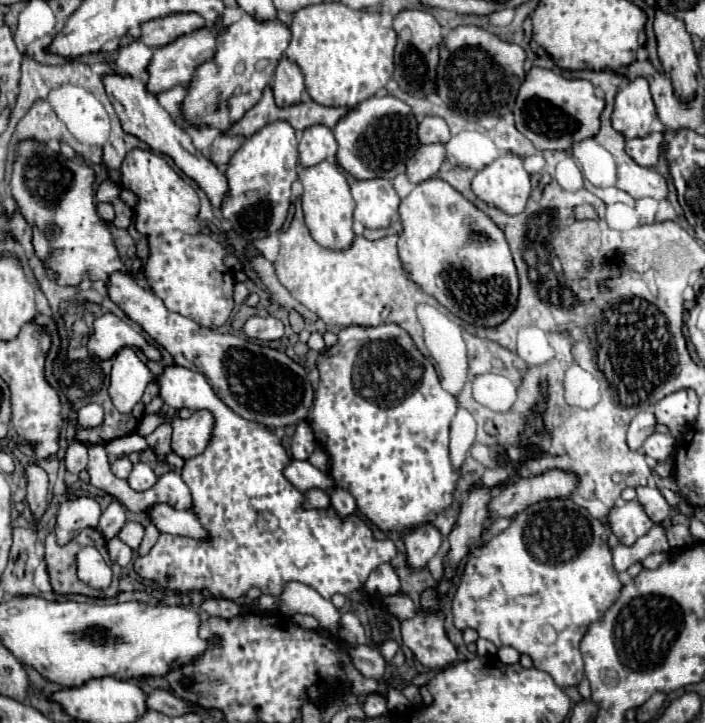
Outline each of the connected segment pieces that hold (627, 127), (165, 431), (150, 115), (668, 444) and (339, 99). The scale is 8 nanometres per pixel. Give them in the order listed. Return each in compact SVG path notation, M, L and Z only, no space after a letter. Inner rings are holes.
M635 78L619 90L613 110L613 128L627 140L649 136L655 118L655 104L645 78Z
M161 424L161 428L145 436L145 440L149 444L149 450L153 450L157 458L165 460L167 454L171 454L171 428L167 424Z
M103 74L101 80L103 80L105 92L107 92L107 96L109 96L119 120L121 120L123 130L137 136L145 144L149 144L155 152L171 156L175 160L175 164L205 190L211 204L215 208L219 208L221 200L225 198L225 188L227 188L227 180L225 180L223 172L219 172L217 166L193 146L189 134L165 112L165 108L159 106L155 96L145 90L143 82L139 82L133 76L121 76L121 74Z
M653 432L645 442L643 442L643 452L659 462L669 460L675 452L675 438L671 434L659 434Z
M341 2L313 4L293 14L289 30L291 42L285 54L301 68L307 94L317 104L353 108L383 90L393 74L397 34L381 24L377 12L357 12Z

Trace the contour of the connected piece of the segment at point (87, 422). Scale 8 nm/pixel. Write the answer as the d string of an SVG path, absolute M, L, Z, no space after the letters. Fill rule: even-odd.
M87 404L85 408L81 408L81 412L77 412L77 420L85 428L99 426L103 422L103 408L99 404Z

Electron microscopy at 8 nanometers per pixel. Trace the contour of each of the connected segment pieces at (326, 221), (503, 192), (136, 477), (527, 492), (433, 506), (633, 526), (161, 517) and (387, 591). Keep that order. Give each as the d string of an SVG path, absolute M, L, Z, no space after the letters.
M321 162L313 168L301 168L299 180L303 184L303 212L305 224L313 236L313 240L323 248L347 250L355 240L353 232L353 210L355 202L351 198L351 190L345 174L335 162Z
M503 154L485 166L471 182L473 194L503 210L509 216L521 214L531 194L529 174L523 170L523 158L517 154Z
M137 462L137 464L133 466L133 472L129 474L127 482L129 482L129 486L131 486L133 490L143 492L143 490L149 490L151 486L155 486L157 476L155 476L155 472L153 472L147 464Z
M549 470L539 476L531 478L519 478L507 488L503 488L499 494L495 492L487 510L489 518L511 518L525 510L529 504L551 500L551 498L567 498L577 486L577 478L569 472L561 470Z
M351 324L351 326L343 328L337 334L337 338L339 338L337 344L333 348L327 348L319 356L319 360L317 360L319 386L317 386L315 404L313 404L311 416L309 416L309 426L313 430L315 442L331 458L329 474L331 474L335 486L347 490L355 498L357 510L369 522L373 522L379 530L383 530L383 532L405 532L405 530L413 530L417 526L423 526L427 522L433 522L437 518L437 514L441 514L443 510L447 510L451 506L453 494L455 494L455 486L459 482L459 474L455 474L453 464L451 464L451 458L449 458L449 424L451 424L451 418L457 412L457 400L449 392L445 392L441 388L433 364L417 350L413 338L401 326L397 326L397 324L379 324L379 326L359 326L359 324Z
M637 500L623 502L621 506L611 508L609 524L611 524L611 532L625 546L635 544L637 538L645 536L655 526L655 522L645 514L643 506Z
M157 504L149 512L149 518L159 528L159 532L179 534L179 536L187 536L187 538L195 538L195 540L207 540L209 538L207 530L201 526L195 512L191 512L191 510L189 512L177 512L177 510L169 508L167 504Z
M383 564L381 568L377 568L377 570L371 572L369 580L365 582L365 590L367 590L371 596L385 598L385 596L399 594L401 586L399 586L399 578L397 578L395 570L393 570L389 564Z

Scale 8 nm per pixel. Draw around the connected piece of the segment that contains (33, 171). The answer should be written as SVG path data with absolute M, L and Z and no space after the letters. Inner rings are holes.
M23 140L19 144L17 162L13 166L9 182L11 194L21 216L33 226L35 246L39 244L39 232L47 234L53 242L43 262L59 286L79 286L83 280L107 282L113 272L123 270L111 224L107 224L93 206L93 168L77 160L59 158L57 152L49 152L49 158L45 158L37 152L35 140Z

